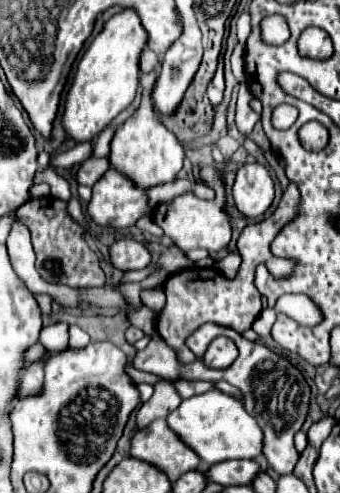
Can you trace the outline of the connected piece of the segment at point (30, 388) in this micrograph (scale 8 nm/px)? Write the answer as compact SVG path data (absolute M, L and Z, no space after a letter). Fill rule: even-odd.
M31 362L25 368L25 374L21 376L21 388L19 388L19 398L27 394L35 394L41 390L43 384L43 362Z

